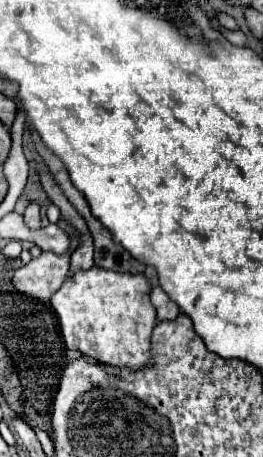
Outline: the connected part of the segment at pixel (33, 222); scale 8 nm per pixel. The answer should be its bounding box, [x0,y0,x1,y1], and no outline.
[24,201,42,229]

